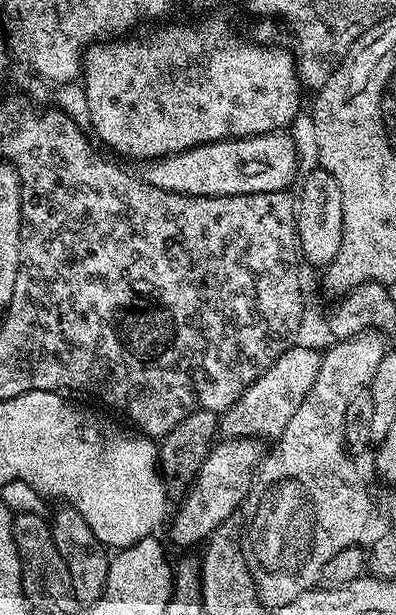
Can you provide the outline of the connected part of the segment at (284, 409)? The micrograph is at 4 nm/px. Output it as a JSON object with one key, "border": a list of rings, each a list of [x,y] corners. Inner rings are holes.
{"border":[[[290,345],[262,372],[218,419],[218,431],[224,437],[255,437],[274,441],[286,429],[290,417],[302,405],[302,397],[310,393],[314,377],[318,377],[321,352],[312,347]]]}

